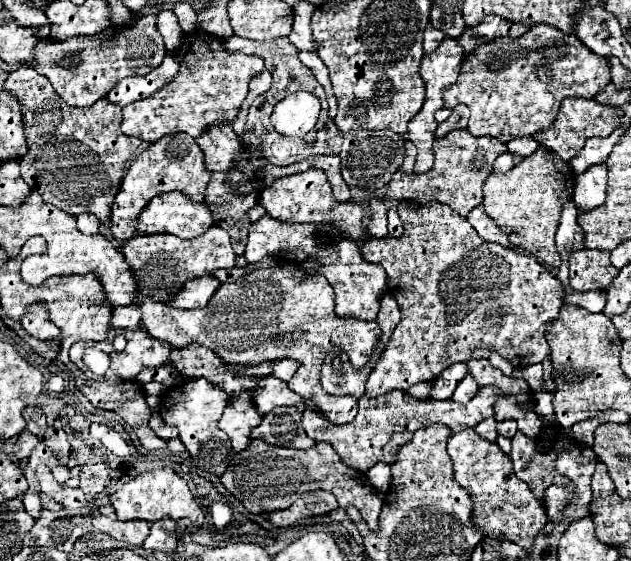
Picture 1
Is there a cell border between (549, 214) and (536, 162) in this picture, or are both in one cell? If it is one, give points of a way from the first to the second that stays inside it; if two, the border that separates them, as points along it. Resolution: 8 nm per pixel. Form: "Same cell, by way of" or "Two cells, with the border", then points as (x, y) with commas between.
Same cell, by way of (549, 191), (544, 184)

